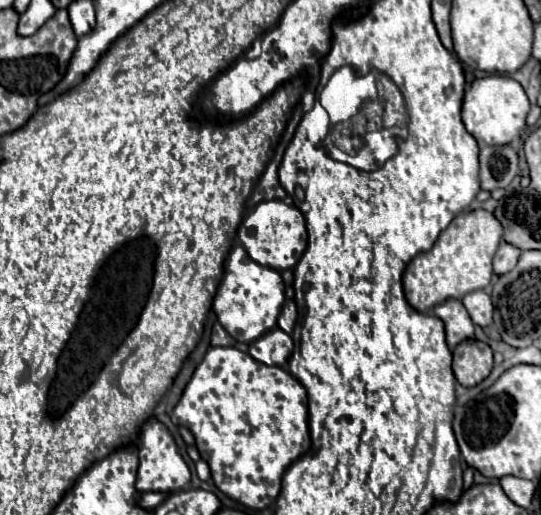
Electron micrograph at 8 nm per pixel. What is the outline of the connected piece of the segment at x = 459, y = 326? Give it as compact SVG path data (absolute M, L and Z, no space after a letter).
M447 299L445 303L433 309L433 315L439 317L445 325L445 341L447 347L453 351L461 341L473 337L473 321L465 311L459 299Z

